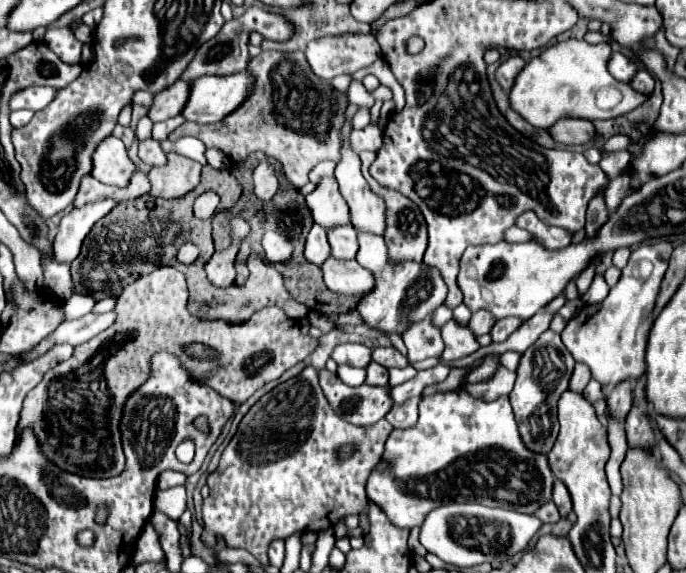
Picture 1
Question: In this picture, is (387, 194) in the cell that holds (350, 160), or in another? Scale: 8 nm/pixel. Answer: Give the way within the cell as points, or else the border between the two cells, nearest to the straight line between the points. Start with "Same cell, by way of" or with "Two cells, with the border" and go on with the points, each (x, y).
Two cells, with the border (360, 154), (362, 161), (361, 171), (370, 185), (371, 191), (379, 194), (379, 197), (384, 199), (386, 205), (386, 229), (384, 230), (384, 236)

